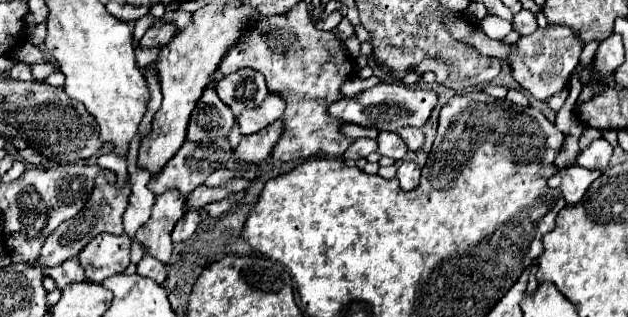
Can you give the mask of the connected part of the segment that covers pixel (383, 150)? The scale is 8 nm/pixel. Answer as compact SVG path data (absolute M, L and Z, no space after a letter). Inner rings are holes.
M385 131L385 133L379 133L379 153L381 155L387 155L387 157L393 157L393 159L403 159L407 155L407 145L403 143L403 139L393 133L393 131Z

